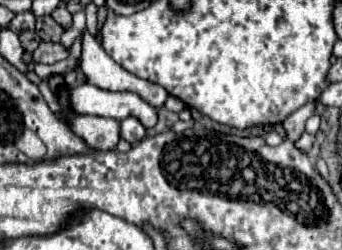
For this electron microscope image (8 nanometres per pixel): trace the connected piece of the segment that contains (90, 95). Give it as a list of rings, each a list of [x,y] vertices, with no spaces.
[[[81,82],[69,90],[67,106],[77,114],[95,114],[117,122],[135,116],[145,128],[157,124],[157,110],[135,92],[109,92],[89,82]]]

